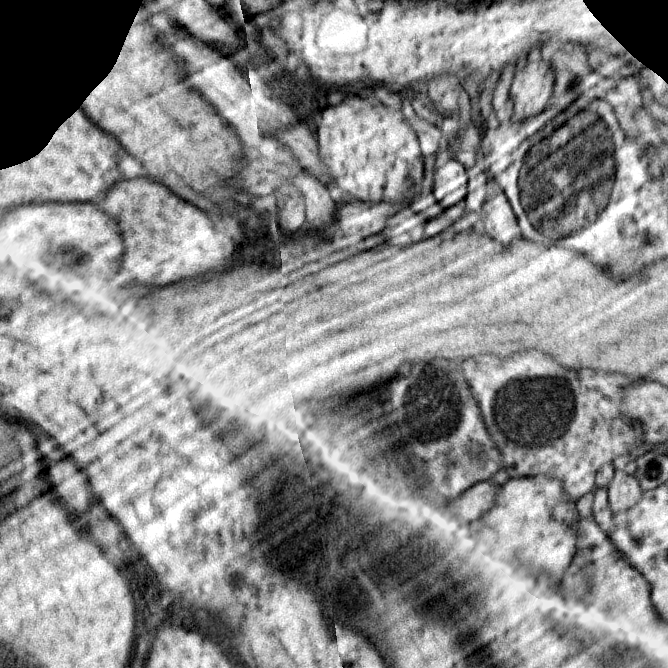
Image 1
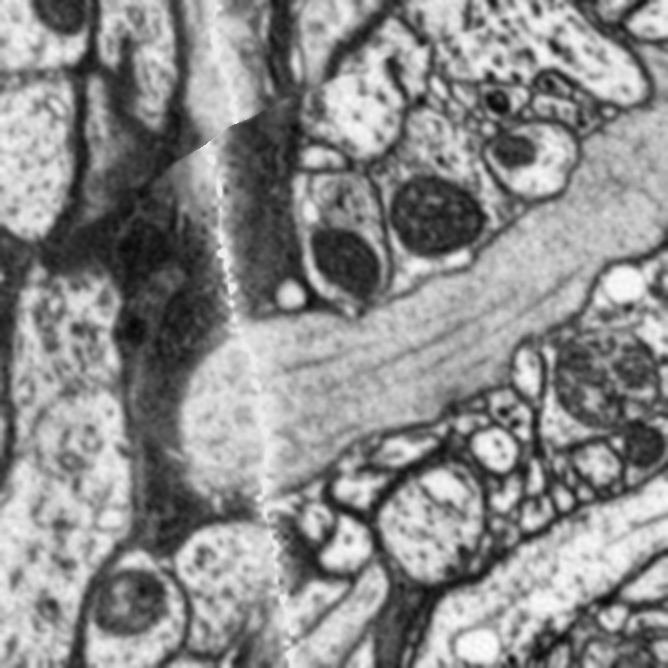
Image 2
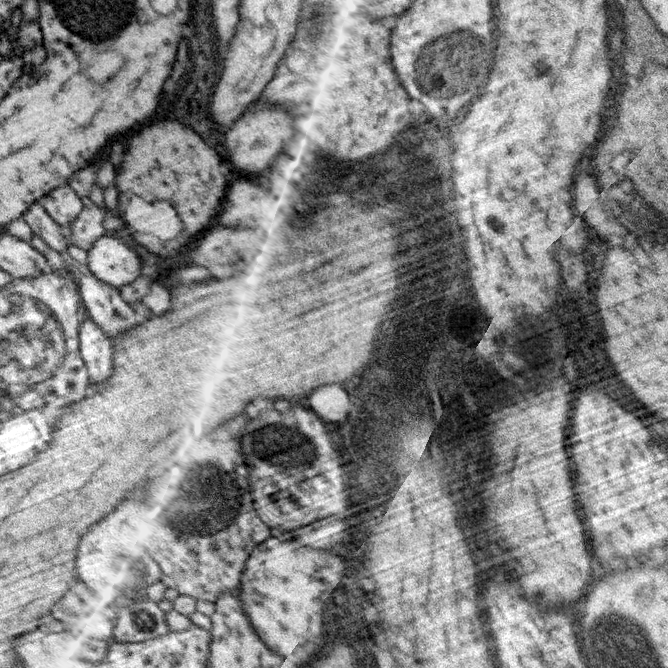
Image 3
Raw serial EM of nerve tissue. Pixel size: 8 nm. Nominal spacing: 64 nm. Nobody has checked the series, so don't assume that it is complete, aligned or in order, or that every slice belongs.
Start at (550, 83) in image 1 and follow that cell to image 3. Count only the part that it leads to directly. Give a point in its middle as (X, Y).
(23, 262)

